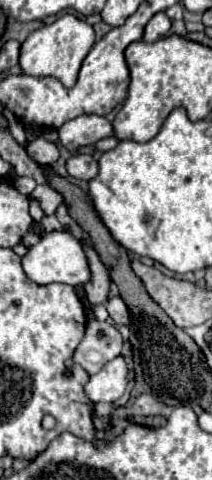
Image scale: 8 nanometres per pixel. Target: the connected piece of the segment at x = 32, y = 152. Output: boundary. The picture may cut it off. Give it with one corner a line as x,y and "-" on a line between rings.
38,137
38,139
26,143
26,155
32,161
36,161
38,165
52,165
54,161
58,161
60,151
52,141
48,141
44,137

